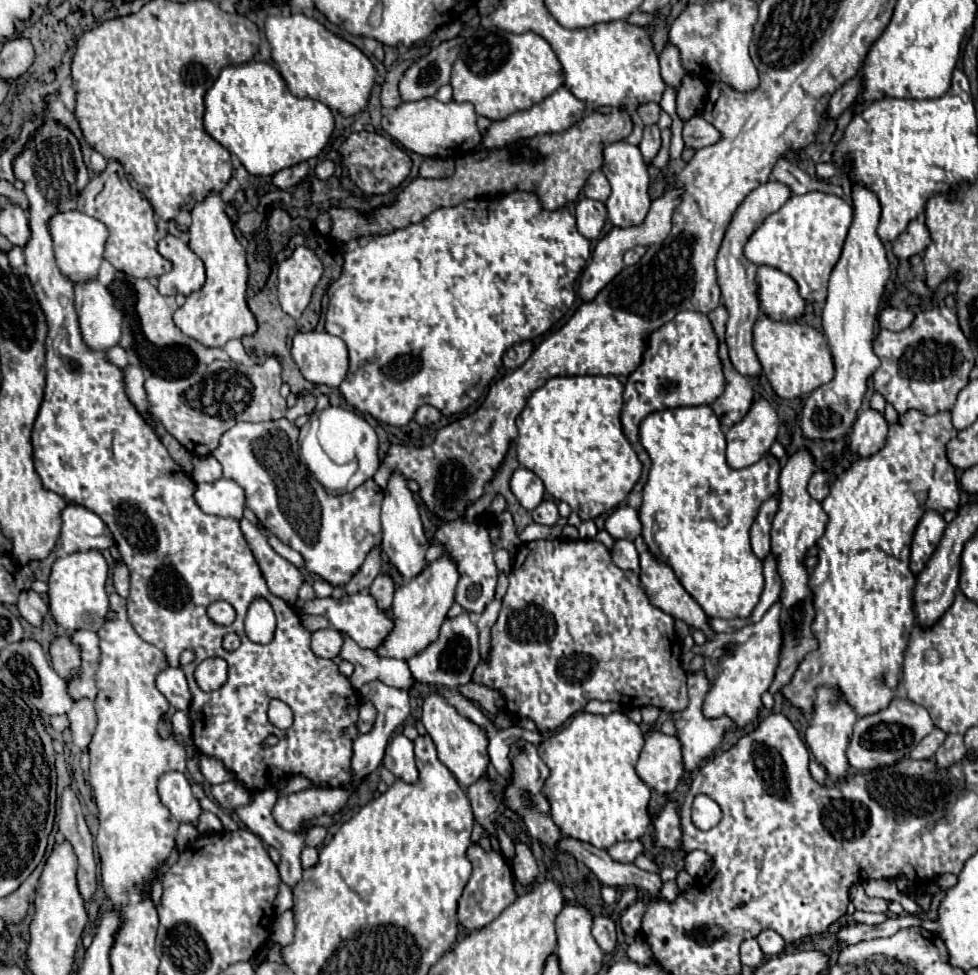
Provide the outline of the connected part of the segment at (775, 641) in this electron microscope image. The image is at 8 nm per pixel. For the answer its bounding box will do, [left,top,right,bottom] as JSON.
[694,602,780,732]

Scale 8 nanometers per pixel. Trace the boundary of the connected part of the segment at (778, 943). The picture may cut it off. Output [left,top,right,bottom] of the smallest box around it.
[756,930,784,956]

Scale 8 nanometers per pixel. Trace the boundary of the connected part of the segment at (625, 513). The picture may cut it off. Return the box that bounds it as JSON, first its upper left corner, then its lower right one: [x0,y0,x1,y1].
[606,506,642,540]

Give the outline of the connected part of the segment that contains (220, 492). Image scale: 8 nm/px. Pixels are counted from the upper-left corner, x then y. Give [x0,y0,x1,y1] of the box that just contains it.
[194,478,246,520]

